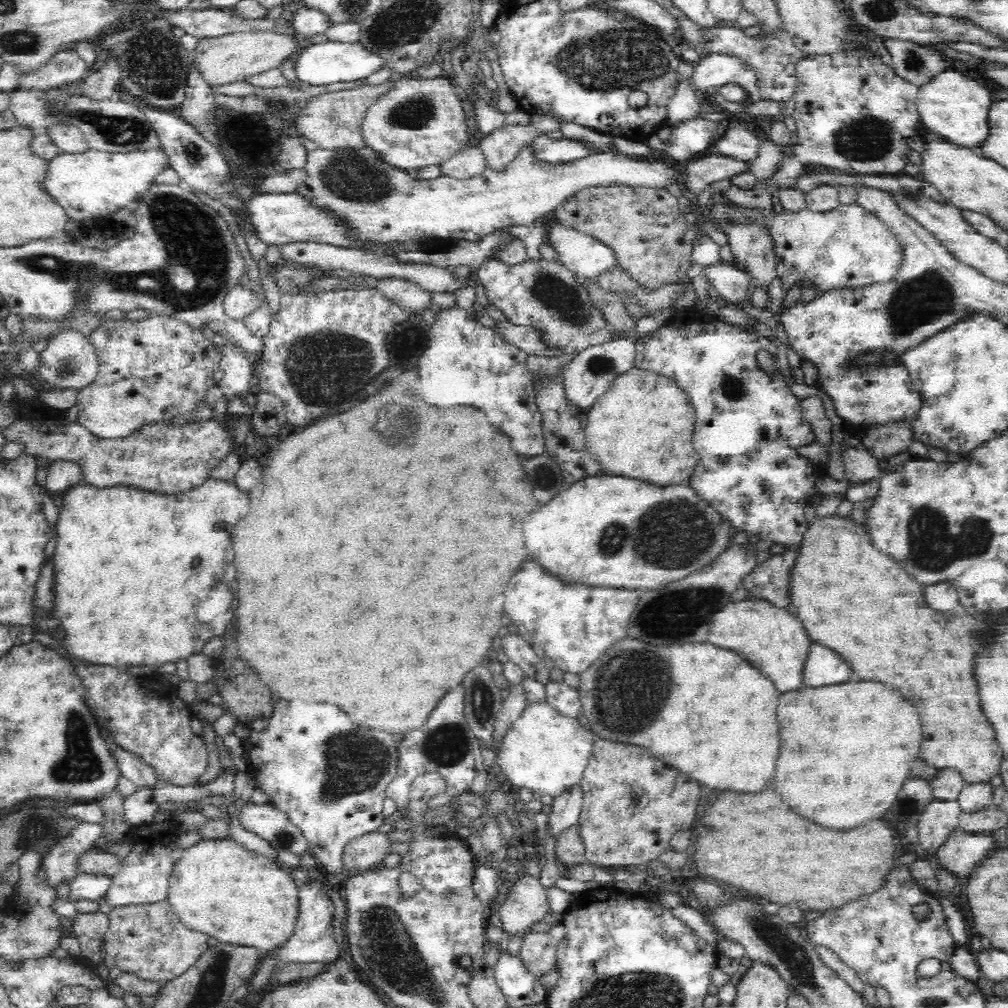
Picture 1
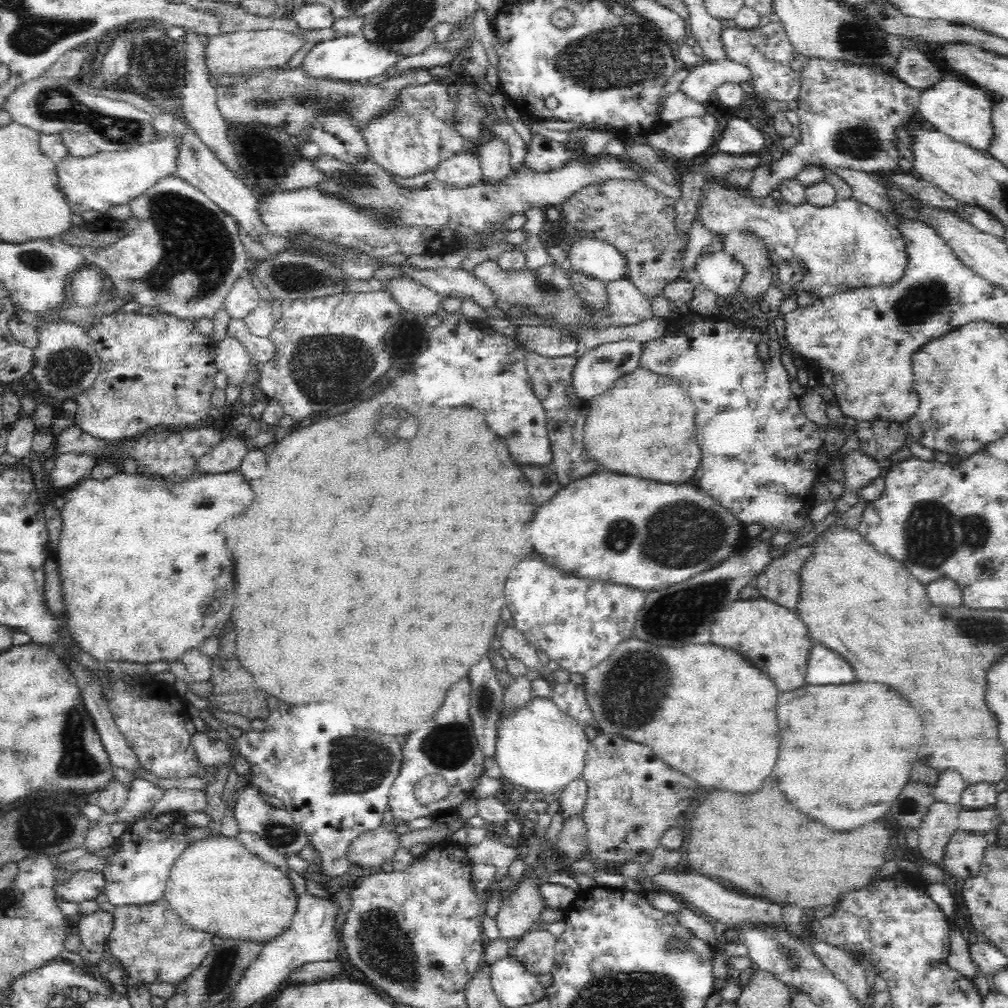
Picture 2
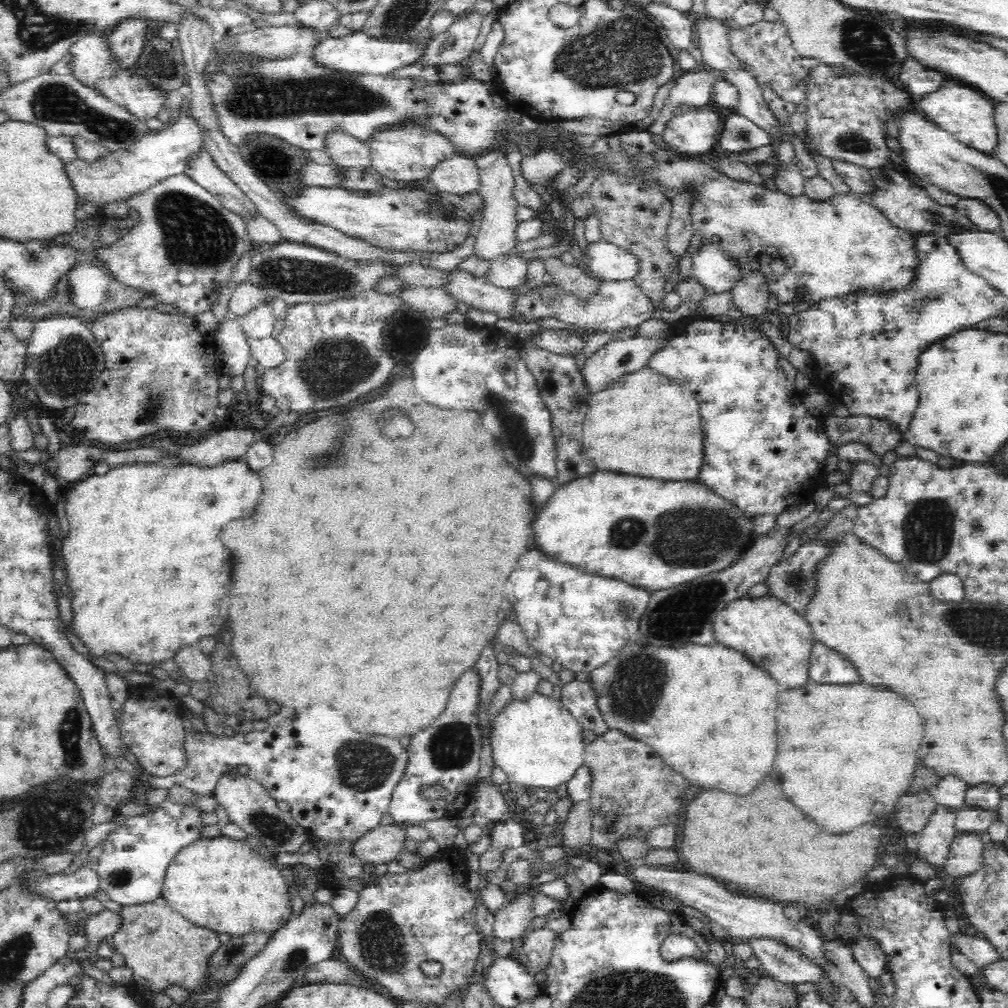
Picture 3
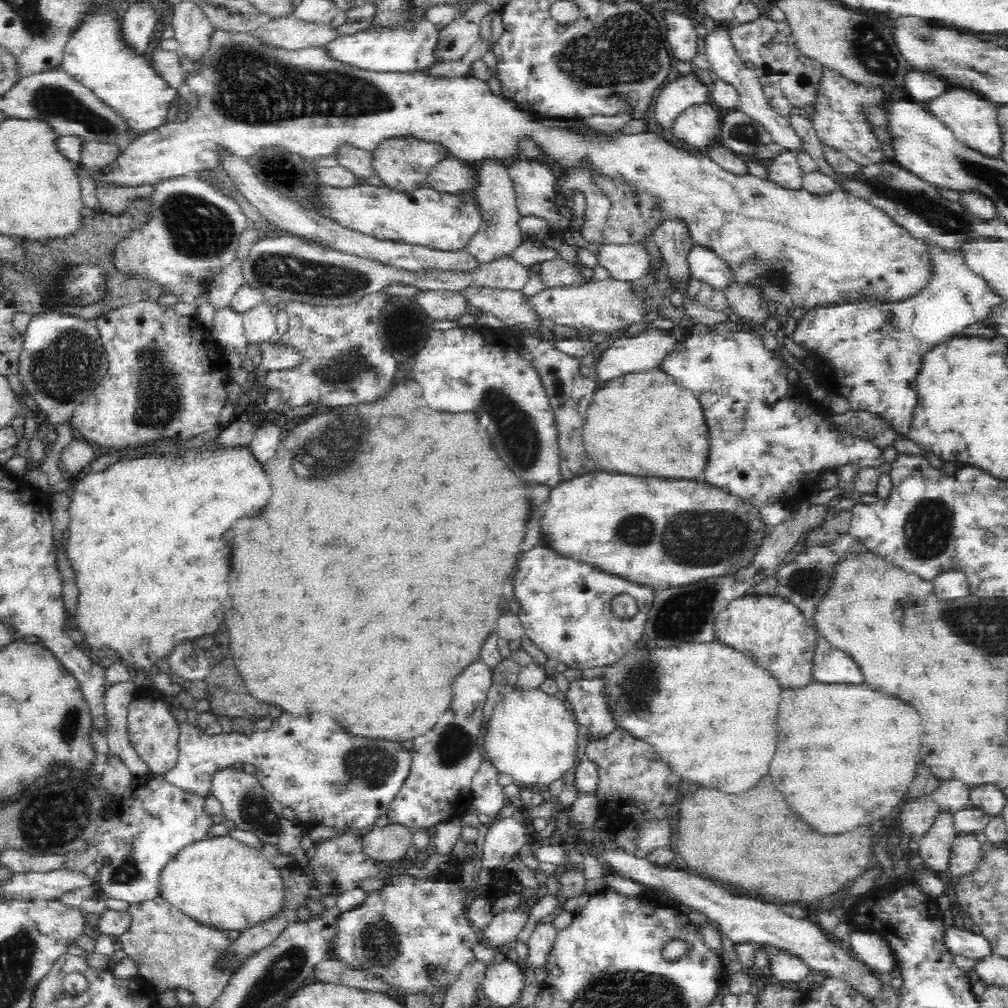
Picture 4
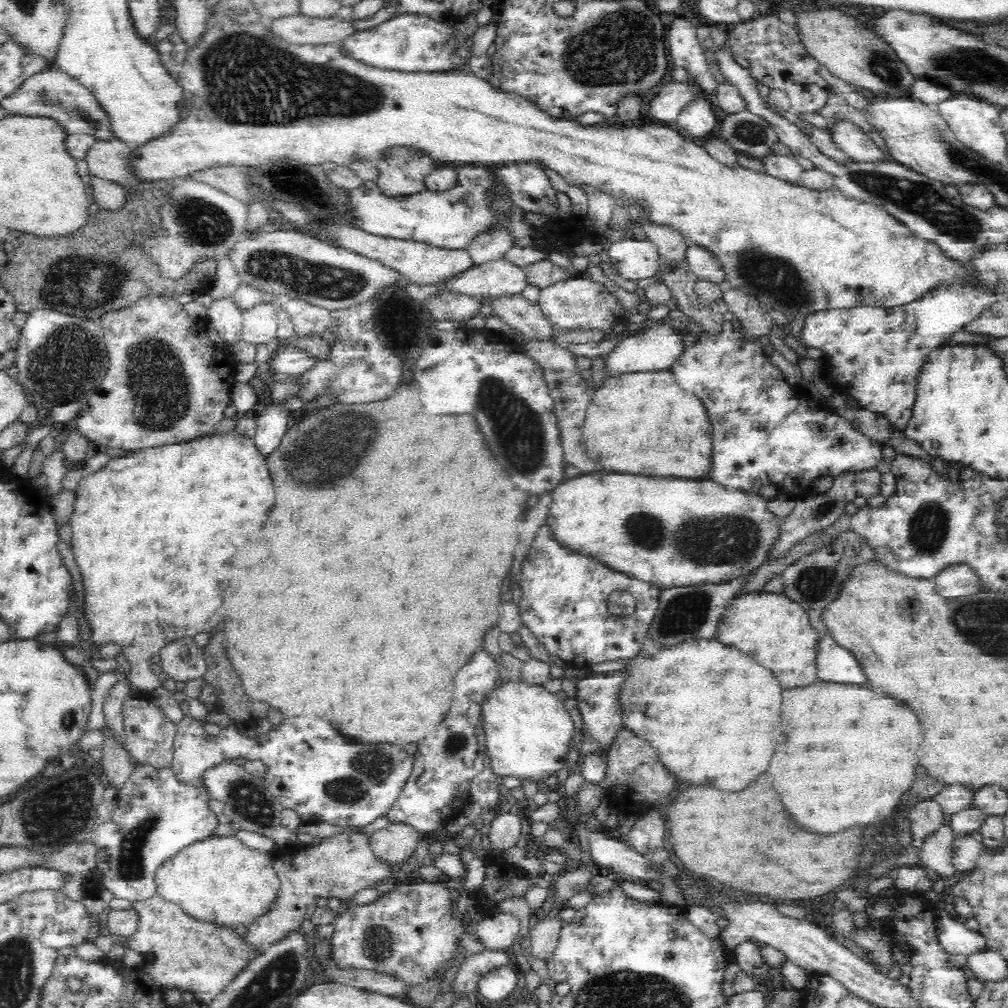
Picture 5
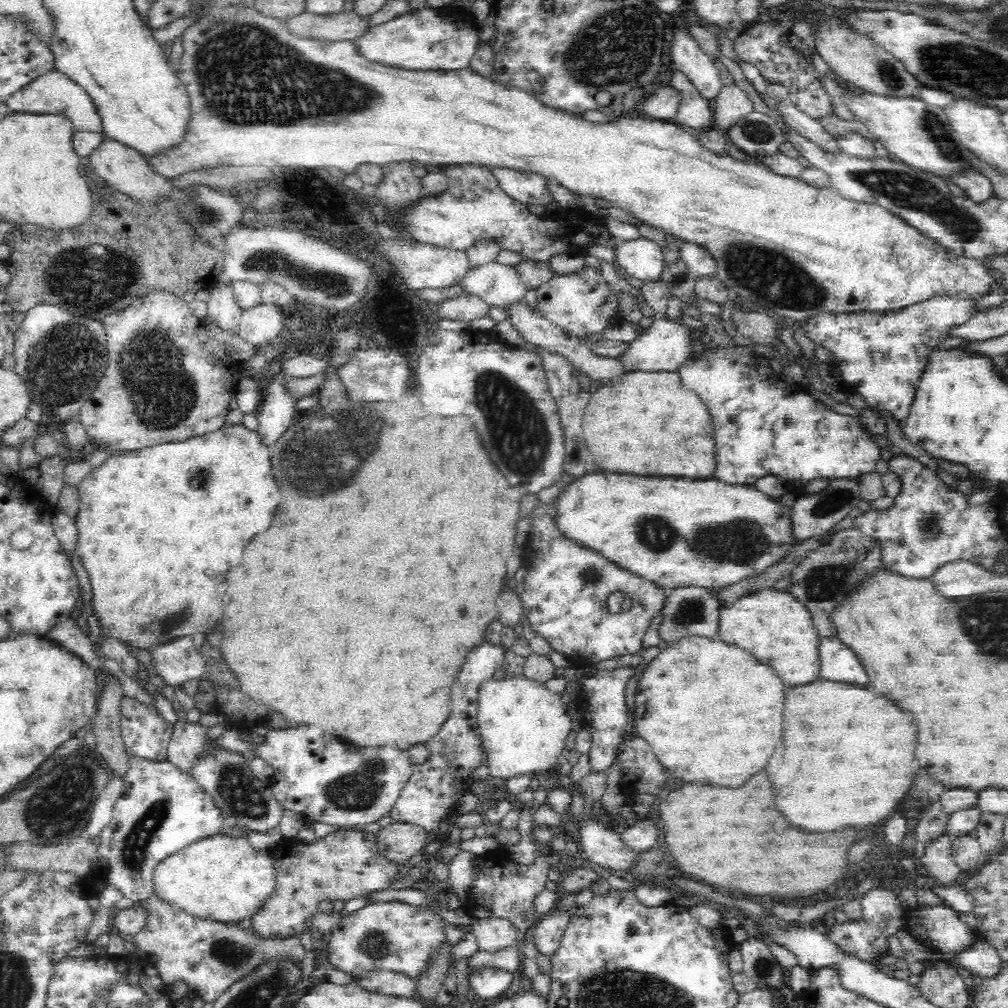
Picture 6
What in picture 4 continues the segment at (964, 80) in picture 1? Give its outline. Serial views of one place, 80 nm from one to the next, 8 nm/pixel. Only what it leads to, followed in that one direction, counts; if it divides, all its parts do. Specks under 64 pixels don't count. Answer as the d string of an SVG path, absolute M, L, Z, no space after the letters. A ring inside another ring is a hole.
M948 88L942 95L930 100L927 108L952 130L956 140L963 142L968 148L988 158L1001 157L1004 139L997 119L998 106L995 103L966 90Z

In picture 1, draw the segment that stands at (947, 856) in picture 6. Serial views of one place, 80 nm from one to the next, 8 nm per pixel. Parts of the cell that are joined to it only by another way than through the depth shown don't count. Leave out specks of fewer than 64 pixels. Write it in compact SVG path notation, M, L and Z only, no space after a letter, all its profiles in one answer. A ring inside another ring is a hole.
M934 799L919 816L917 833L920 848L936 856L940 846L958 827L961 807L957 801L940 801Z

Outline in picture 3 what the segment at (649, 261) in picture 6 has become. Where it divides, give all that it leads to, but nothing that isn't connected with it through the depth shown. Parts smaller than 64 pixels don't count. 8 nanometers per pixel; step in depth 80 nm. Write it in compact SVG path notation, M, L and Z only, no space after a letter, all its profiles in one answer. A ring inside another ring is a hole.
M602 238L587 245L582 268L590 271L600 282L631 280L640 273L640 262L636 253Z

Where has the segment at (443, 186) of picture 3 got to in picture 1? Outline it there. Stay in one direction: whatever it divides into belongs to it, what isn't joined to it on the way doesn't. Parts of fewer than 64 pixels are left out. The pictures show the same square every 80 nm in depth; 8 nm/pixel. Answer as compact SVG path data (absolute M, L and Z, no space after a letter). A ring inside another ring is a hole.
M466 146L438 167L442 176L456 180L468 180L485 170L484 159L478 146Z

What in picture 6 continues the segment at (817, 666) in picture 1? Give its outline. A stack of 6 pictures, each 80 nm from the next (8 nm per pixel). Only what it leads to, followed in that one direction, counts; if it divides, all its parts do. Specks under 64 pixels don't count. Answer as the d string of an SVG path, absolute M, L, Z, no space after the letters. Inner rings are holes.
M838 636L821 639L819 646L820 676L832 682L866 686L868 676L857 654Z

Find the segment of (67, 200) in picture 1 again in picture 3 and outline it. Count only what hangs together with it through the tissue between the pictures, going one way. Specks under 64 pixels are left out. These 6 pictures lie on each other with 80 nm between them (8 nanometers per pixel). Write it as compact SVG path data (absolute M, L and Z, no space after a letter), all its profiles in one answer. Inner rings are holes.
M183 113L176 124L168 124L156 130L148 129L128 148L112 151L98 162L88 164L82 159L76 159L64 165L78 193L79 206L88 200L100 208L106 201L127 200L133 194L152 188L157 182L184 173L190 168L190 162L202 152L207 152L204 125L200 125L196 117Z

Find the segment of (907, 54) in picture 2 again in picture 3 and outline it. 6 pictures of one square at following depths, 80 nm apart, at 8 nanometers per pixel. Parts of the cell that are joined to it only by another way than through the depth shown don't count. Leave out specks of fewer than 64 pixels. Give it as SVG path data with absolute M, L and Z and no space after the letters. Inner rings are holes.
M909 56L904 62L901 69L899 80L905 91L910 92L911 102L916 105L926 94L934 94L944 80L940 78L940 74L928 69L924 69L912 60Z

